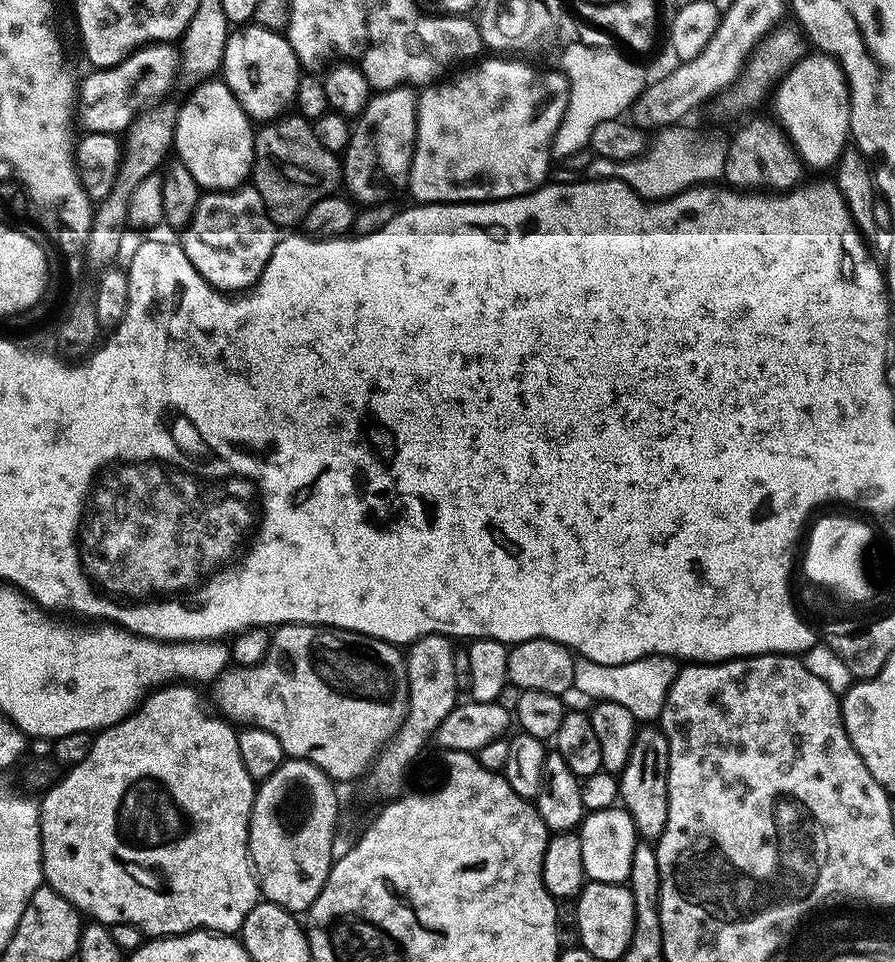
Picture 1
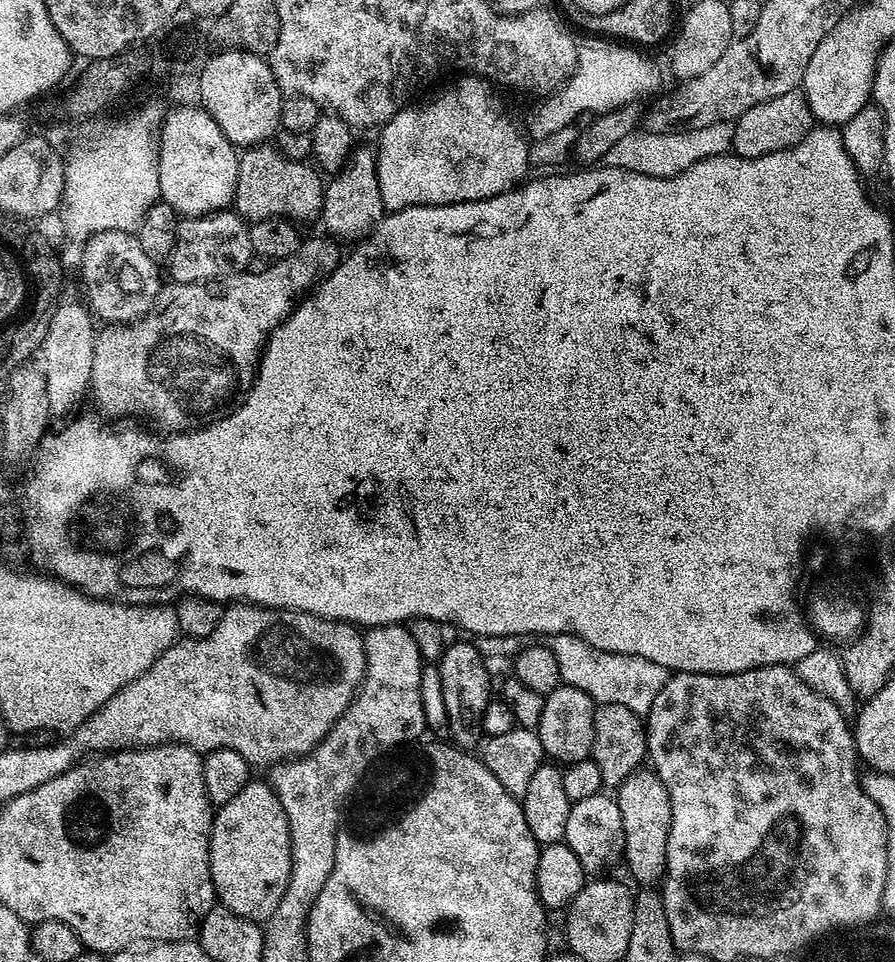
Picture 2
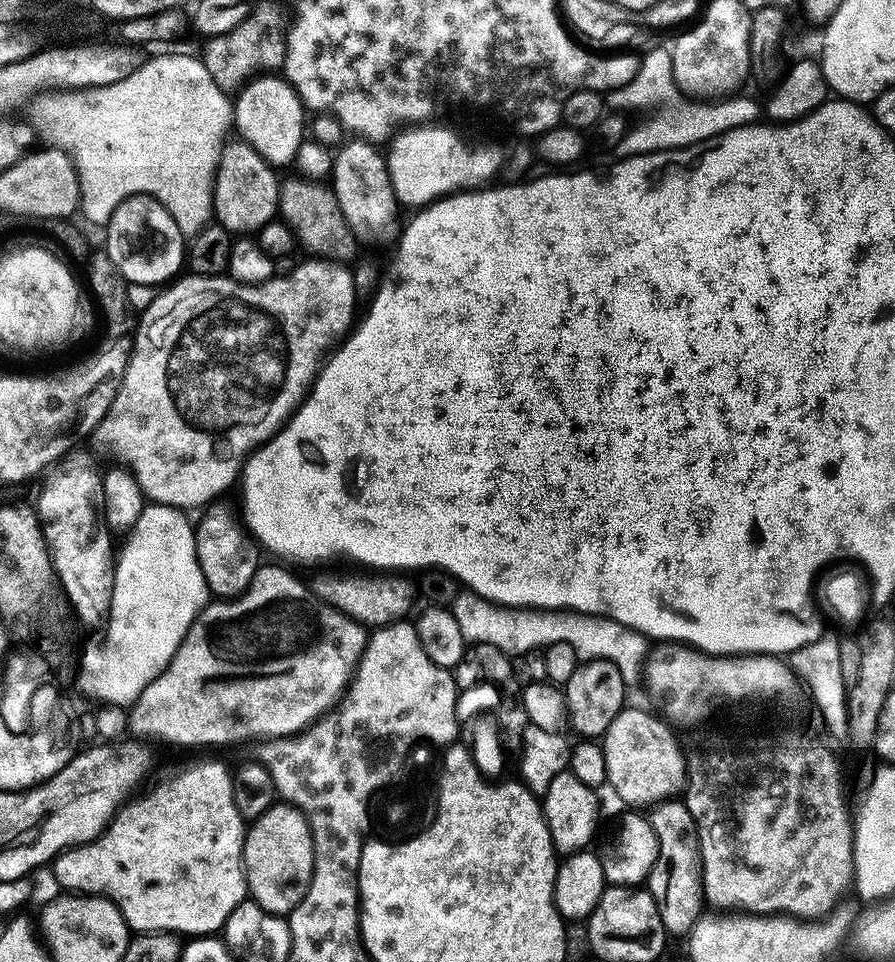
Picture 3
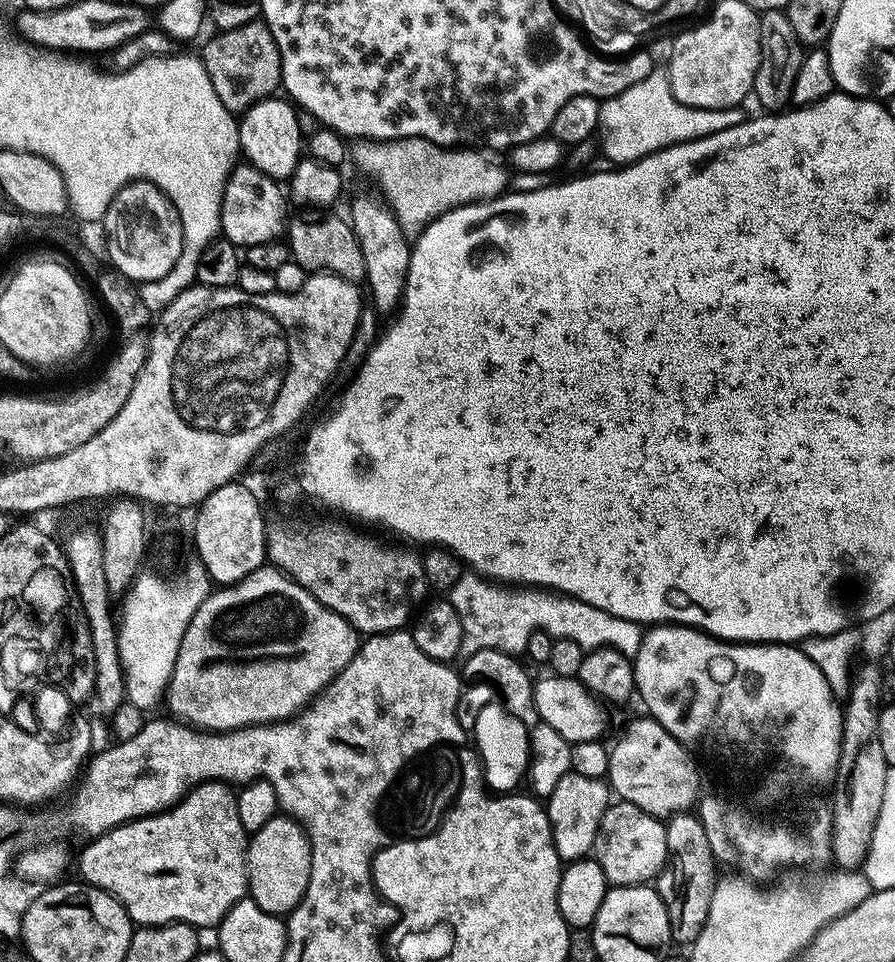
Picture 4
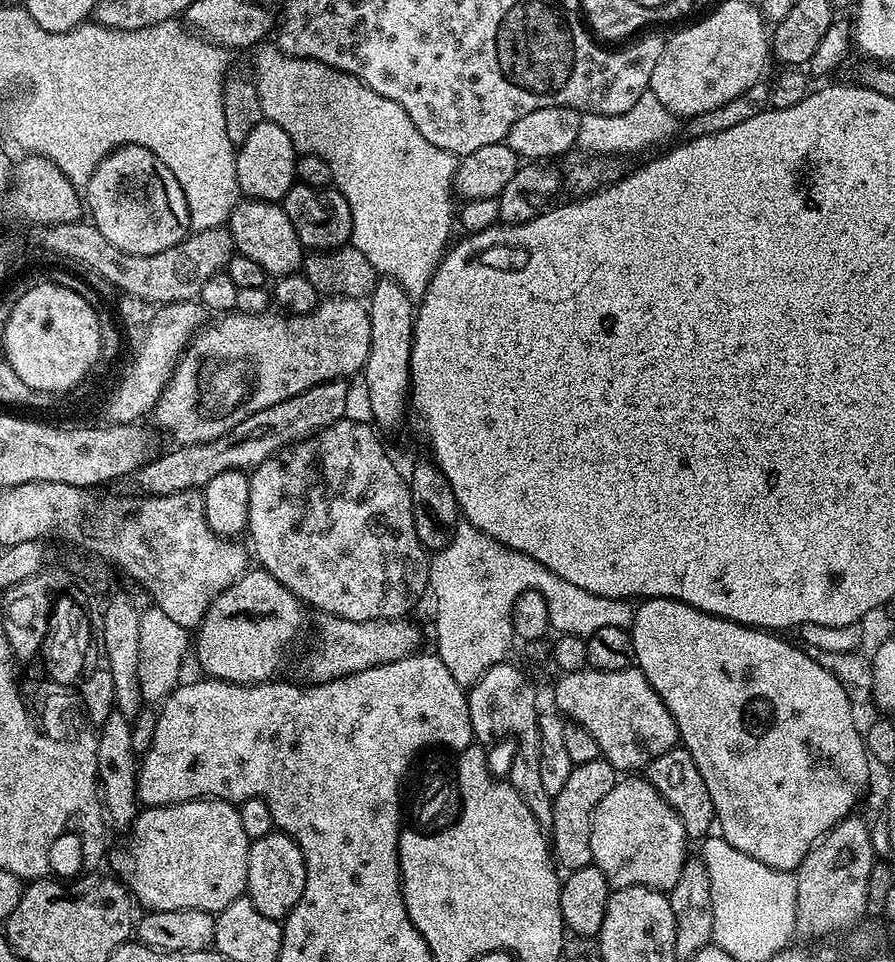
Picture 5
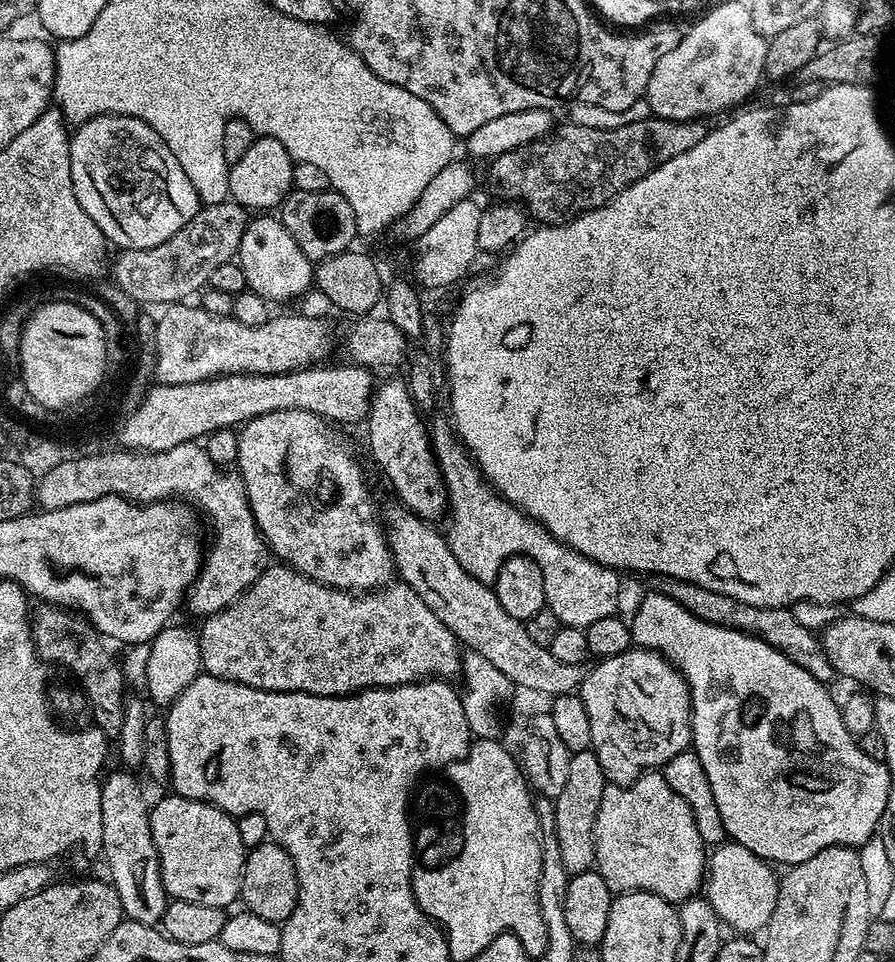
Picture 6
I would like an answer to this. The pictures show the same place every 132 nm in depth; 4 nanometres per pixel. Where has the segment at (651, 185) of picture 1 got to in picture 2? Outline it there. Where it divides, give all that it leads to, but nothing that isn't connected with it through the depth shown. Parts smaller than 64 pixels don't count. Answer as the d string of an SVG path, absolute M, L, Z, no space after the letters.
M731 123L710 125L684 133L650 134L640 130L622 138L622 142L614 142L614 146L610 146L604 155L603 163L609 168L626 168L651 176L676 176L707 156L727 153L732 148L732 130Z

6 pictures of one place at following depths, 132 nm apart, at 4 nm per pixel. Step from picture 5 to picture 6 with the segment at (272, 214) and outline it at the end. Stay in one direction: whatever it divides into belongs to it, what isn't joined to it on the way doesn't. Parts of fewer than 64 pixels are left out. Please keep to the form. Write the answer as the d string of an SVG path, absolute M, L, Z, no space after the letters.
M260 214L249 219L238 251L238 263L248 283L247 291L256 292L263 300L292 300L300 298L313 287L314 264L302 254L298 242L290 238L290 230L278 218Z

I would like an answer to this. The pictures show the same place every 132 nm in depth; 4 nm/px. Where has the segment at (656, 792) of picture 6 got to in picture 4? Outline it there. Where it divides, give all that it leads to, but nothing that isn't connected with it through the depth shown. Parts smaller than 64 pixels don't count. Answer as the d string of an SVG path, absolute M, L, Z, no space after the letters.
M623 802L609 803L592 847L594 858L602 866L609 885L647 885L655 881L668 863L666 824L659 816L646 814L638 806Z

